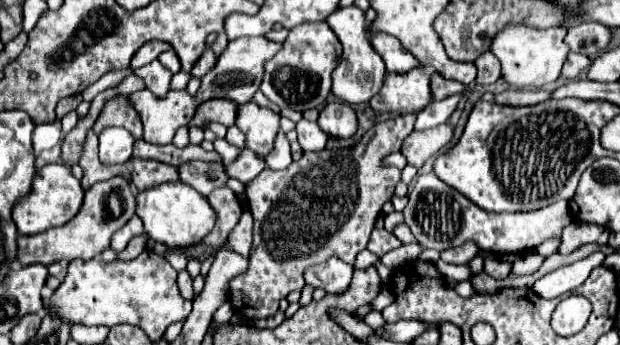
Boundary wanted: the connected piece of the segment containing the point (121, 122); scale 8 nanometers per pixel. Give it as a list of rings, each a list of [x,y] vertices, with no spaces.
[[[130,95],[108,99],[108,103],[100,111],[100,115],[98,115],[98,119],[96,119],[96,123],[94,123],[92,129],[96,133],[102,133],[106,127],[128,129],[136,139],[140,139],[144,135],[142,123],[140,123],[140,115],[136,111],[132,111]]]

